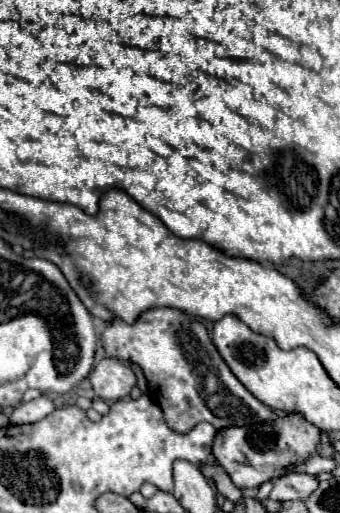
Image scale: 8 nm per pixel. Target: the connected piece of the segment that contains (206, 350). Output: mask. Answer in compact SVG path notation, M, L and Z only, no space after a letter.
M152 307L136 323L120 323L116 319L116 323L106 323L102 347L108 357L134 361L142 367L148 381L148 395L160 407L164 405L164 419L178 433L190 431L200 421L224 429L252 421L266 423L276 417L238 381L212 343L206 327L194 315L172 307Z

